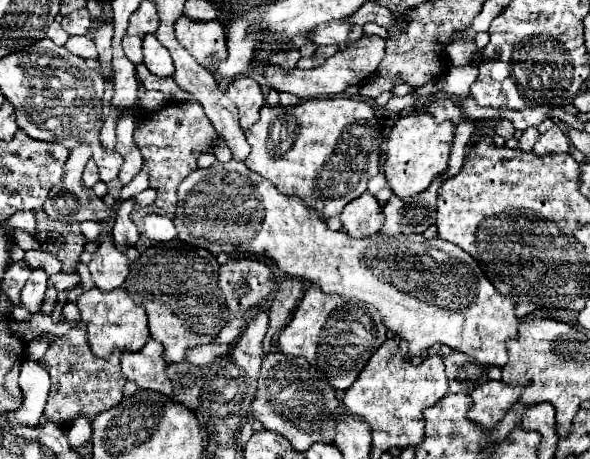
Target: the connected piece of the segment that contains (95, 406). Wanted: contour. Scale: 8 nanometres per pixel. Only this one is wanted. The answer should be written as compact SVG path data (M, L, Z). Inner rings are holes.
M72 329L64 337L54 339L46 355L38 361L38 365L42 365L52 377L52 387L50 387L44 415L48 417L48 421L64 429L68 429L74 423L74 419L82 413L88 419L94 419L98 413L122 401L122 387L126 379L120 371L120 351L112 353L106 359L96 357L90 351L86 331L82 329Z

